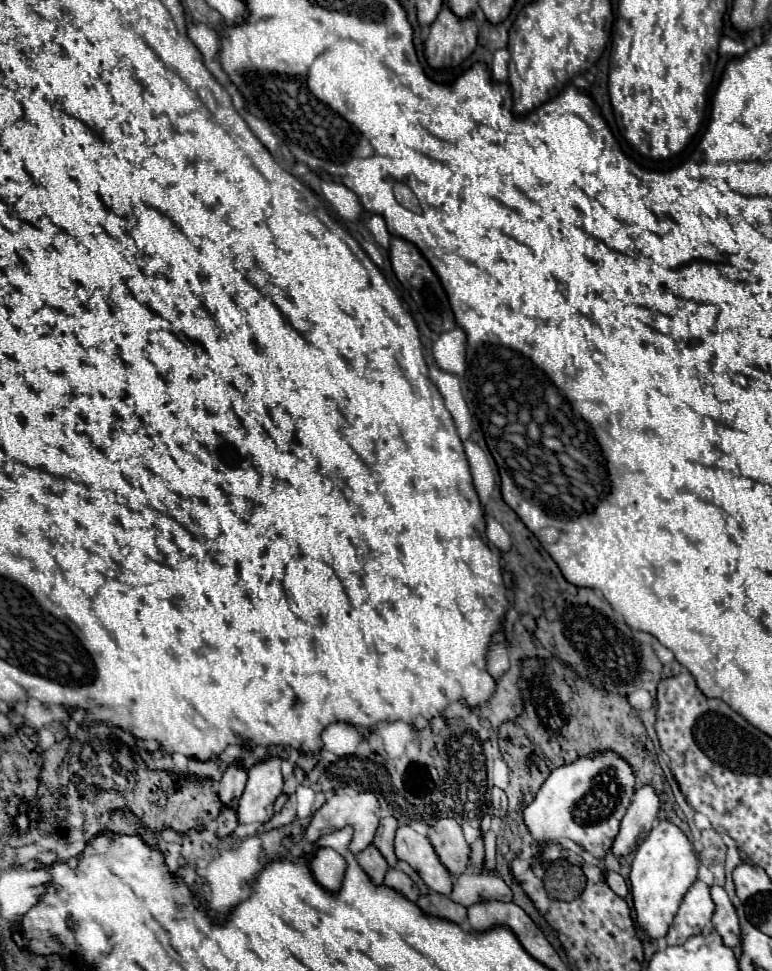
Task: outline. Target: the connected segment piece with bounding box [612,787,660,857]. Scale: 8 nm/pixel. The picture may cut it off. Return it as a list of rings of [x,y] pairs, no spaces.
[[[642,787],[634,793],[634,799],[622,819],[620,831],[612,843],[612,853],[616,857],[626,857],[636,851],[636,845],[642,841],[644,833],[650,833],[656,823],[660,803],[652,787]]]

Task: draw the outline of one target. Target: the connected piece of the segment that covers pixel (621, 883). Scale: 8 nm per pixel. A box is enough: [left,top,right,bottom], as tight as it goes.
[606,871,628,897]

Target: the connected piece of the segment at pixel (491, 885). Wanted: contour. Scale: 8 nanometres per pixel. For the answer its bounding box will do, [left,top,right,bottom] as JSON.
[448,875,512,907]

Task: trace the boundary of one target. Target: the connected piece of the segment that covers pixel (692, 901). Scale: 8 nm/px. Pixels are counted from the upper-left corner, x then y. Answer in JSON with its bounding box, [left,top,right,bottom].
[666,881,714,945]

